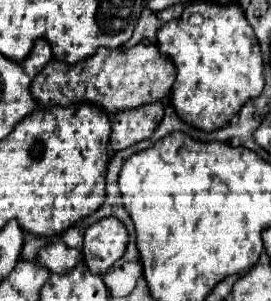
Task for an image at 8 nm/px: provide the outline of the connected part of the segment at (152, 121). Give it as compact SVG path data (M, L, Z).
M161 102L139 106L137 110L121 110L121 114L113 116L113 132L109 140L111 148L117 152L149 138L157 124L161 122L161 118L163 118Z

